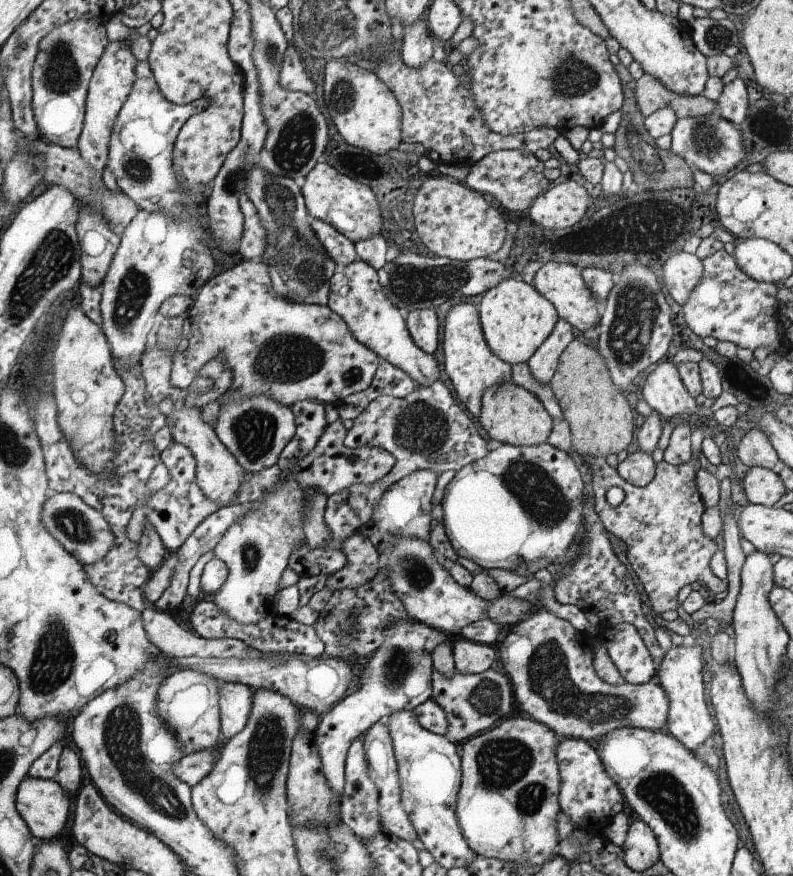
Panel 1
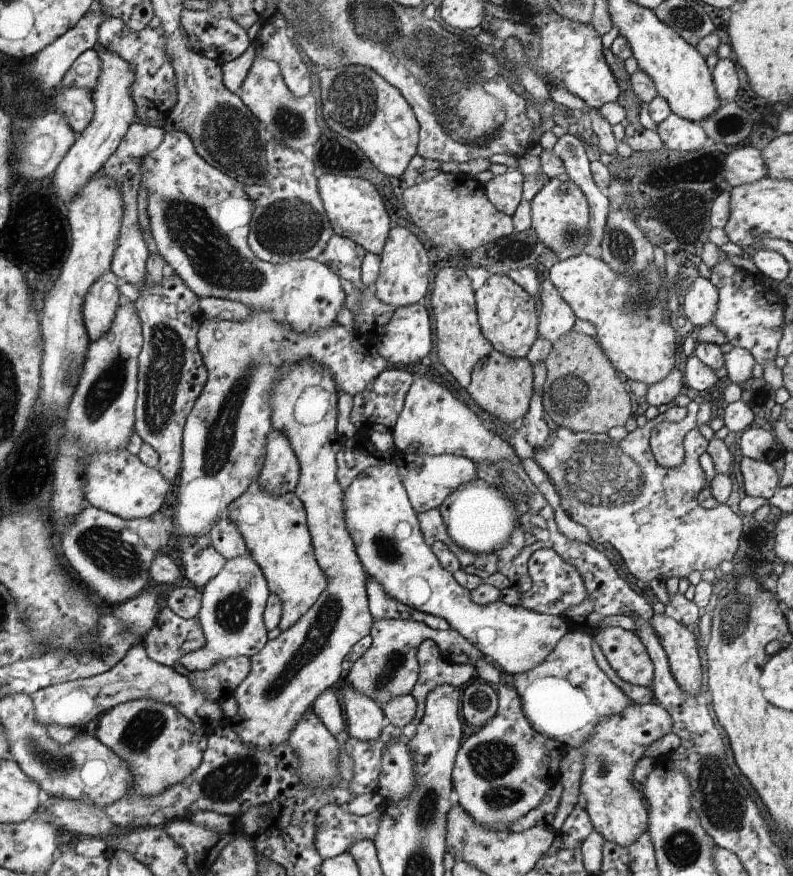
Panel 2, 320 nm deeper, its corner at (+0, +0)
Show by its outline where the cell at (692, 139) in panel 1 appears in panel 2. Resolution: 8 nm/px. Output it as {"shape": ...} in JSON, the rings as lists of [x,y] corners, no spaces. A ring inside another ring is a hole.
{"shape":[[[672,112],[657,124],[657,133],[664,148],[672,151],[698,150],[708,141],[701,123],[680,118]]]}

